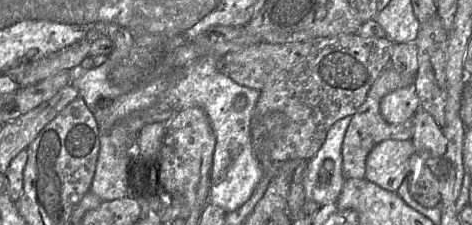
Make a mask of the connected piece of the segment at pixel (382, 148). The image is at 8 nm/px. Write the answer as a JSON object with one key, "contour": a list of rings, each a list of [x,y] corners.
{"contour":[[[385,140],[377,144],[367,157],[364,178],[385,190],[396,192],[409,175],[413,152],[411,140]]]}

